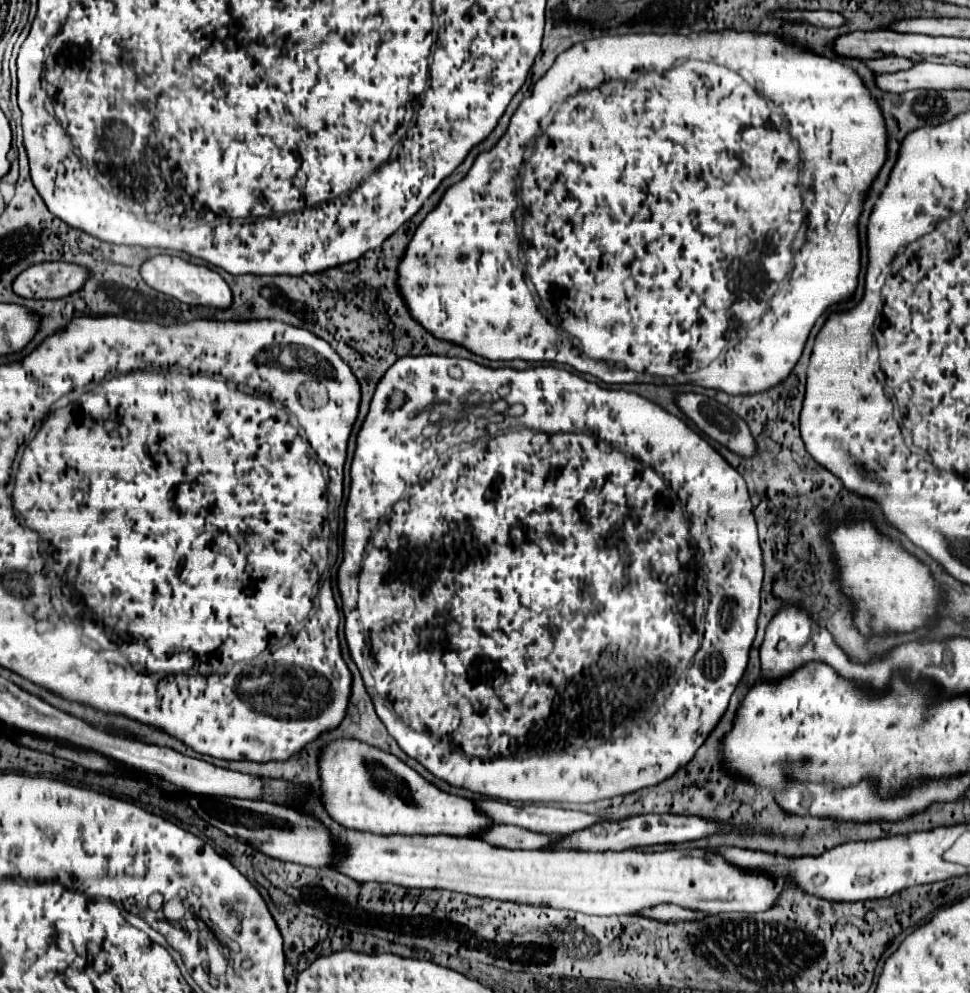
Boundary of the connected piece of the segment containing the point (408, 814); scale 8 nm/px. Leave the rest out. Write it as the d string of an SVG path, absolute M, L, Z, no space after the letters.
M337 739L337 741L331 741L325 747L321 747L319 777L321 777L321 785L319 785L321 803L327 807L327 813L347 829L371 831L371 833L379 833L379 835L393 835L393 833L403 833L403 835L417 835L417 833L421 833L421 835L437 835L437 833L477 835L477 833L491 829L491 825L495 825L495 821L491 817L487 817L483 811L477 809L475 801L437 789L433 783L425 781L417 771L413 771L403 761L399 761L395 755L391 755L379 747L371 747L357 739Z

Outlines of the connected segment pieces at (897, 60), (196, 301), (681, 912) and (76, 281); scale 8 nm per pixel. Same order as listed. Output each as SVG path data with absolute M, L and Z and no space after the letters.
M883 57L883 59L871 59L871 61L867 61L867 65L875 73L893 73L893 71L911 69L915 63L907 57Z
M157 255L149 261L143 263L141 267L141 277L155 289L161 291L173 299L179 299L187 305L193 307L215 307L215 309L229 309L233 303L233 295L229 285L223 281L223 277L203 265L193 265L187 263L179 257L171 257L171 255Z
M661 903L659 907L651 907L651 911L641 911L641 917L655 919L659 923L685 923L685 921L695 921L695 919L705 919L705 913L691 911L685 907L675 907L671 903Z
M39 263L25 269L13 281L13 289L17 295L31 299L63 299L81 291L89 277L91 271L75 263Z

